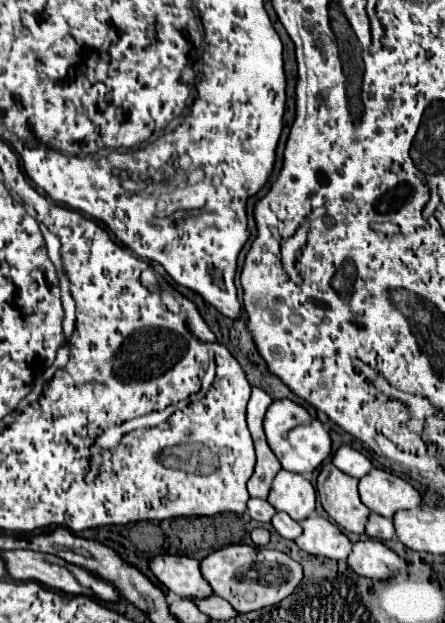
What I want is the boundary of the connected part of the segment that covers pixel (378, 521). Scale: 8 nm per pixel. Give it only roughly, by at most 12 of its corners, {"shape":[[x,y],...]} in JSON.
{"shape":[[372,512],[366,536],[374,540],[392,540],[394,524]]}

